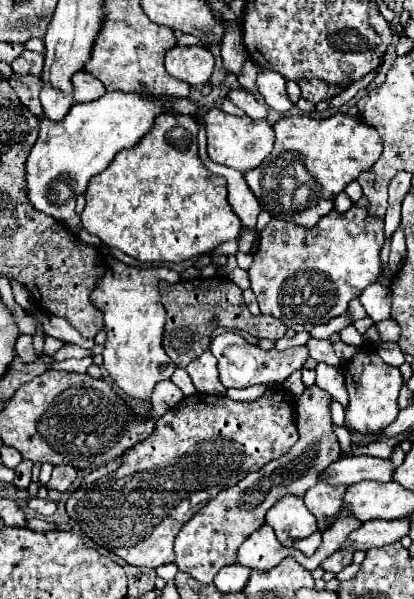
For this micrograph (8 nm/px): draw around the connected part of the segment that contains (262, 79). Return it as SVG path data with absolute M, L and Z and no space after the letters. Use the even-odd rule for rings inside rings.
M261 69L257 75L257 83L259 83L257 85L259 93L265 97L265 103L271 109L279 113L287 113L293 107L285 91L285 77L281 77L281 73L275 73L271 69Z

